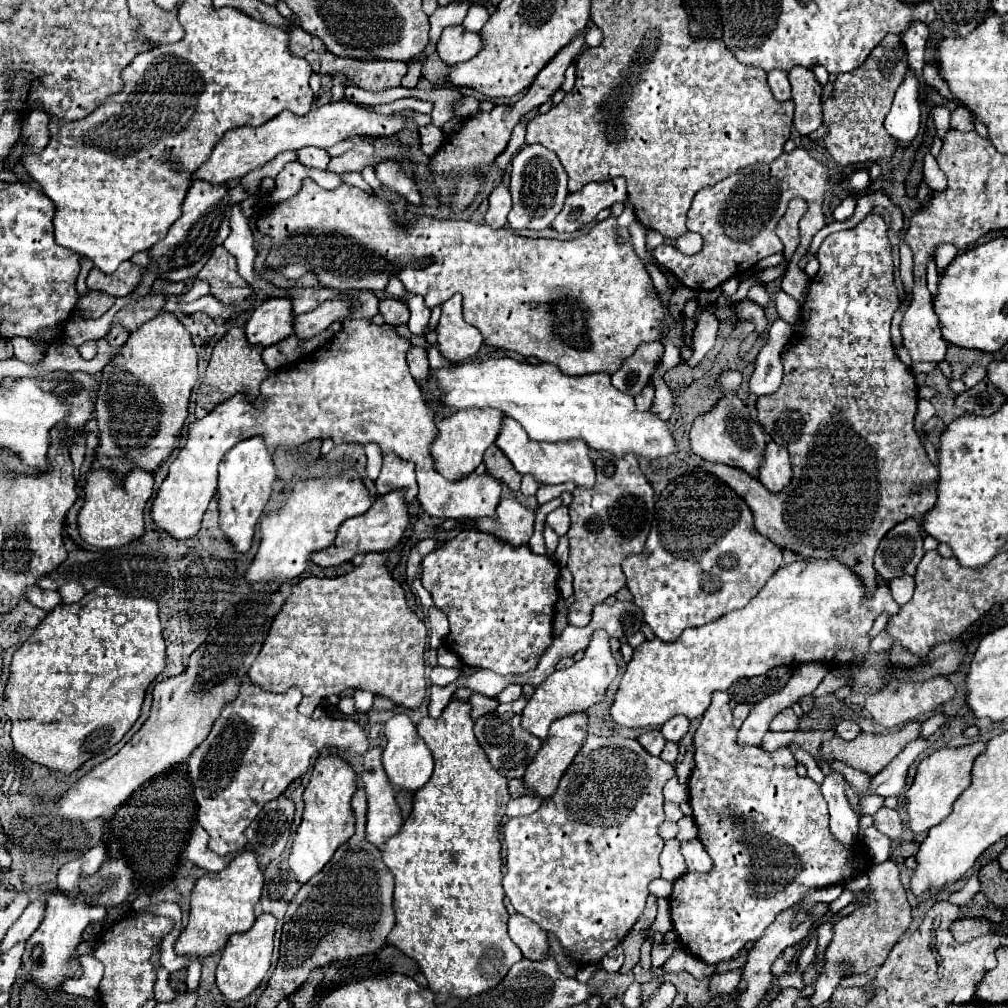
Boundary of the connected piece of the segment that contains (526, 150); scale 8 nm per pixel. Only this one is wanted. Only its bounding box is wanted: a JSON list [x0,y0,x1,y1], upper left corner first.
[509,145,569,229]

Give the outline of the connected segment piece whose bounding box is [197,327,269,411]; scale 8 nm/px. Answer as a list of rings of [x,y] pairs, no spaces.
[[[233,327],[213,349],[205,379],[197,393],[197,405],[201,405],[205,411],[213,411],[219,403],[231,399],[237,393],[243,393],[247,399],[255,399],[259,395],[259,385],[269,377],[269,369],[261,361],[261,351],[261,345],[247,343],[243,329]]]

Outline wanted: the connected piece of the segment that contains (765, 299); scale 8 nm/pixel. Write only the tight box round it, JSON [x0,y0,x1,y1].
[747,285,771,307]

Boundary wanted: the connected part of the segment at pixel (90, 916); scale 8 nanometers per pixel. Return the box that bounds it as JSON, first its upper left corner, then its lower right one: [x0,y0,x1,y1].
[23,893,106,991]

